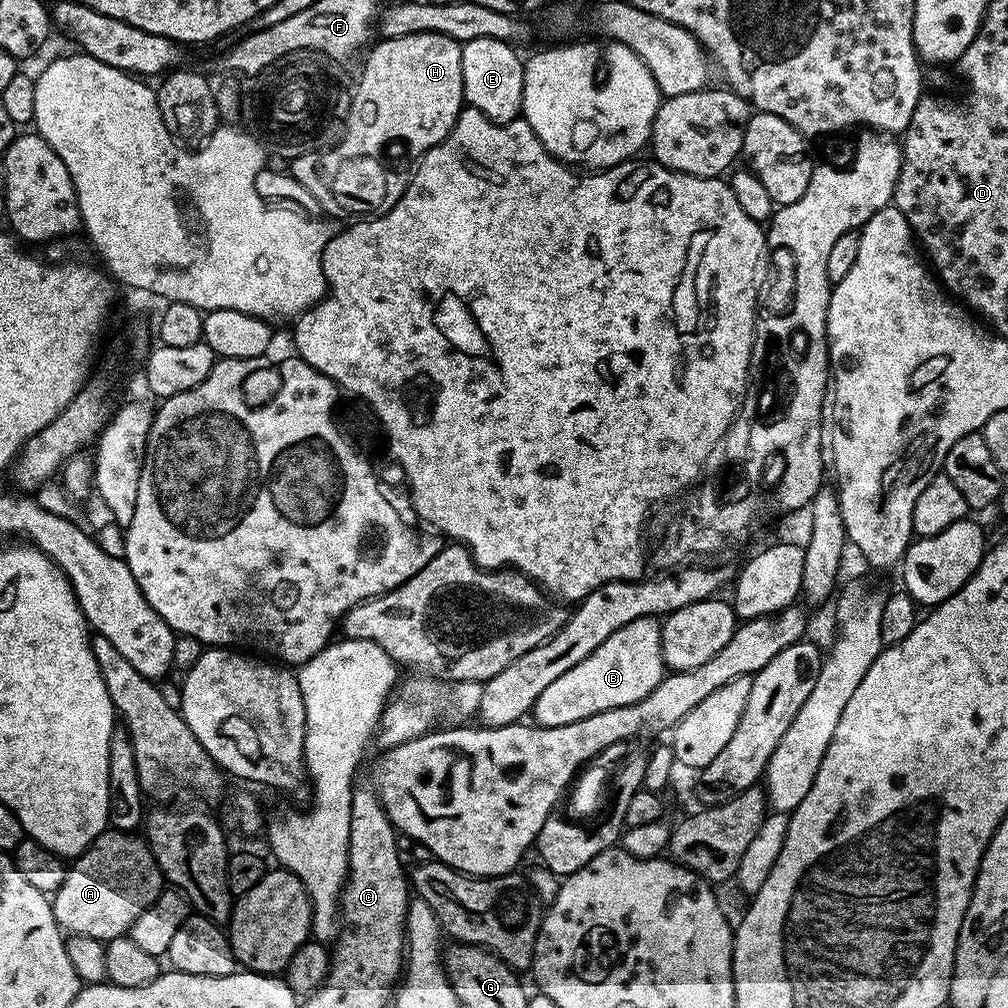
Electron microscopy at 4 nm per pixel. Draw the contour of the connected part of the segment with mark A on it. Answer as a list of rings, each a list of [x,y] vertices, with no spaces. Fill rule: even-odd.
[[[106,830],[80,856],[71,861],[65,871],[62,886],[51,897],[52,913],[65,933],[73,936],[85,936],[101,942],[107,942],[119,936],[129,935],[142,910],[146,910],[160,897],[166,881],[160,875],[160,868],[152,851],[148,848],[147,839],[131,832]]]

